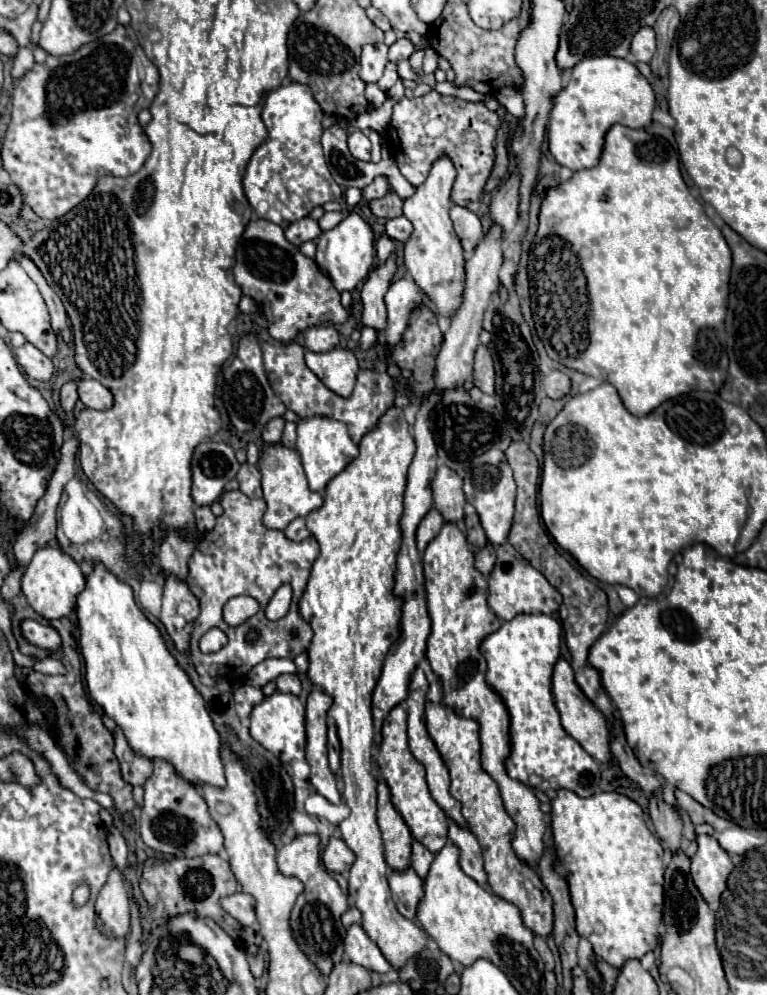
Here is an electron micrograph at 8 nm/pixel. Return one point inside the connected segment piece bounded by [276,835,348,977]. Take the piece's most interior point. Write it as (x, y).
(315, 921)

